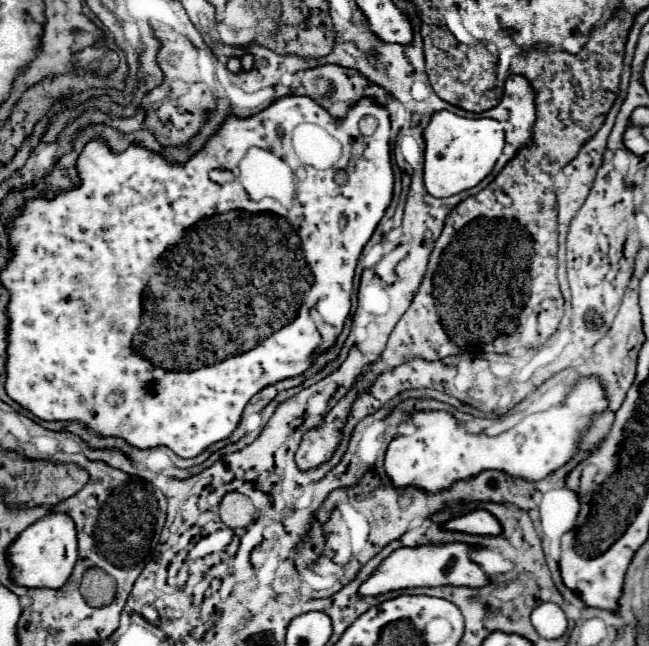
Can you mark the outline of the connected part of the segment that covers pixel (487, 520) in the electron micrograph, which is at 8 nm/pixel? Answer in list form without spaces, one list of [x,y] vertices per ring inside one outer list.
[[[472,510],[460,516],[454,516],[450,522],[444,524],[446,530],[464,532],[474,536],[500,536],[500,522],[486,510]]]

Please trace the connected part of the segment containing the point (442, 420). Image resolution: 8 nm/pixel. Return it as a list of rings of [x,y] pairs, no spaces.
[[[582,378],[562,406],[530,414],[498,436],[468,434],[446,412],[414,412],[410,422],[416,426],[416,434],[398,436],[390,442],[384,468],[396,486],[418,486],[426,492],[438,492],[456,480],[490,468],[524,480],[540,480],[576,454],[580,434],[590,426],[592,414],[602,410],[606,410],[606,398],[600,382],[596,378]]]

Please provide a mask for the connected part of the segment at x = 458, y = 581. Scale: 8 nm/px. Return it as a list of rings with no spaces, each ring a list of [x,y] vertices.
[[[444,544],[444,546],[418,546],[418,548],[400,548],[392,552],[380,568],[360,586],[362,596],[378,596],[390,590],[414,587],[470,586],[480,588],[488,584],[486,574],[468,558],[466,544]]]

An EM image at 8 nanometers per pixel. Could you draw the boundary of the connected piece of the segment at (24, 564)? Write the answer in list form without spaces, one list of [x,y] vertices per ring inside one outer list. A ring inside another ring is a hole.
[[[48,514],[28,526],[6,550],[8,564],[12,568],[10,578],[16,586],[24,588],[62,588],[76,564],[76,528],[70,516],[66,514]]]

